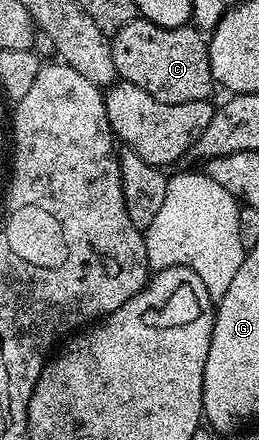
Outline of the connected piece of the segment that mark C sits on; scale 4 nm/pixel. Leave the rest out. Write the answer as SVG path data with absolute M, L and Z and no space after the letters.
M136 18L114 33L111 49L120 81L141 86L141 90L166 104L180 104L211 100L211 91L216 91L208 43L208 37L194 26L162 28L148 20Z

